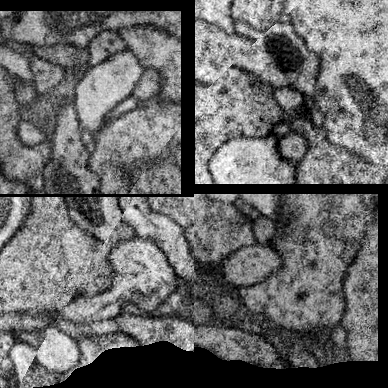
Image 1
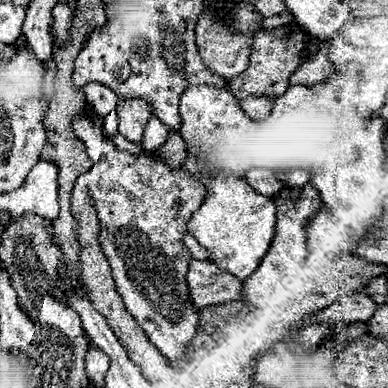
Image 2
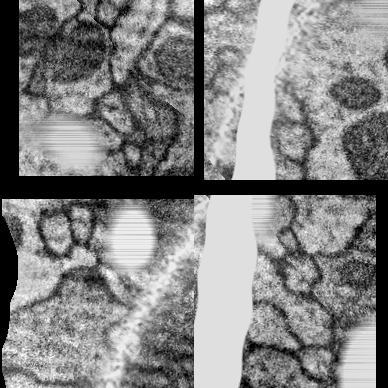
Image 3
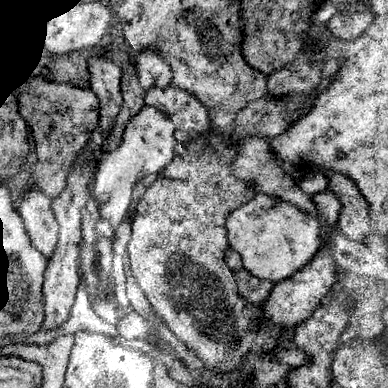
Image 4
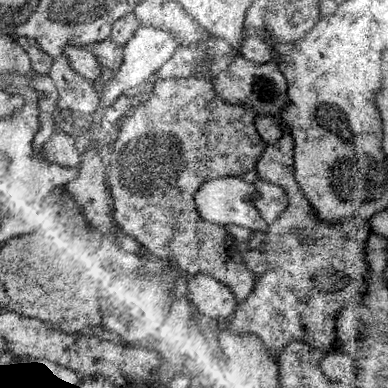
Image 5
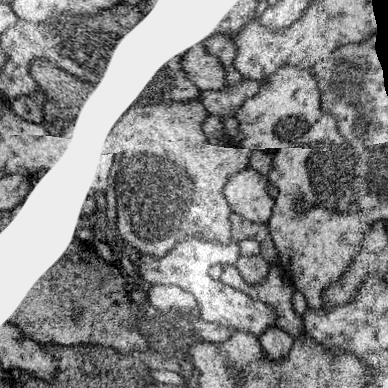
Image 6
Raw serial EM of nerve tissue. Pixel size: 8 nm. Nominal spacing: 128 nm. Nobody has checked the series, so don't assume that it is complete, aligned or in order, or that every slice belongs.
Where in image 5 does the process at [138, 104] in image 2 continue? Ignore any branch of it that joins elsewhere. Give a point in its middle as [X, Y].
[205, 61]

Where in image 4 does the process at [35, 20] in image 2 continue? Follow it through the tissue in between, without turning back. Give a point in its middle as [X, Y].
[106, 76]

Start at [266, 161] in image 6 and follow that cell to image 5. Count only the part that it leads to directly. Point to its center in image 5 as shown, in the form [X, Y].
[304, 288]

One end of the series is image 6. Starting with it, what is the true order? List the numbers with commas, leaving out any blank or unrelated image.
6, 3, 5, 1, 4, 2

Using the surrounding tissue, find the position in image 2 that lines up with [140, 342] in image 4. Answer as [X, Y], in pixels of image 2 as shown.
[83, 304]

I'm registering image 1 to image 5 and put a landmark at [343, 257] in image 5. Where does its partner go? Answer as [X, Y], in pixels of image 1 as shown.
[357, 218]

